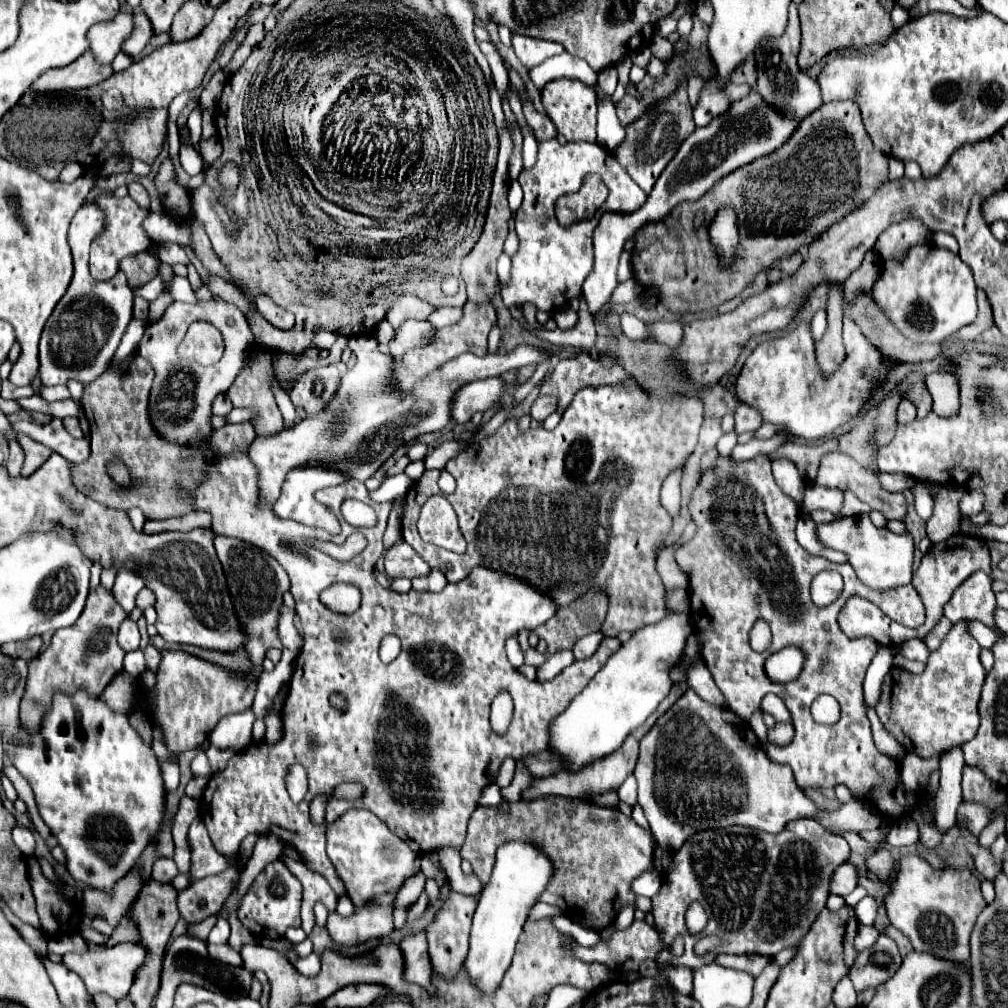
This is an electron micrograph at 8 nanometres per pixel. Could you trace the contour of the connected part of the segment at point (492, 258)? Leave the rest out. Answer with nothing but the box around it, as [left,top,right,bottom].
[462,129,512,301]

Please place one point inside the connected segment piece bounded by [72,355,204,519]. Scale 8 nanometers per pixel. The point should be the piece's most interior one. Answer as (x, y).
(115, 404)

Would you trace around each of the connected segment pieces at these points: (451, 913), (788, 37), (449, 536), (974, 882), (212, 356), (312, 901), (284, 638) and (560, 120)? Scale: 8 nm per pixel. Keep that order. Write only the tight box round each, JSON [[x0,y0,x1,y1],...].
[[428,889,478,979],[756,5,820,119],[417,495,466,551],[884,855,986,963],[178,321,224,365],[280,855,338,935],[278,605,302,651],[540,79,596,141]]

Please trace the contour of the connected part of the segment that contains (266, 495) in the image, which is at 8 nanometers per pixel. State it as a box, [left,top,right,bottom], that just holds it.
[248,343,550,503]

